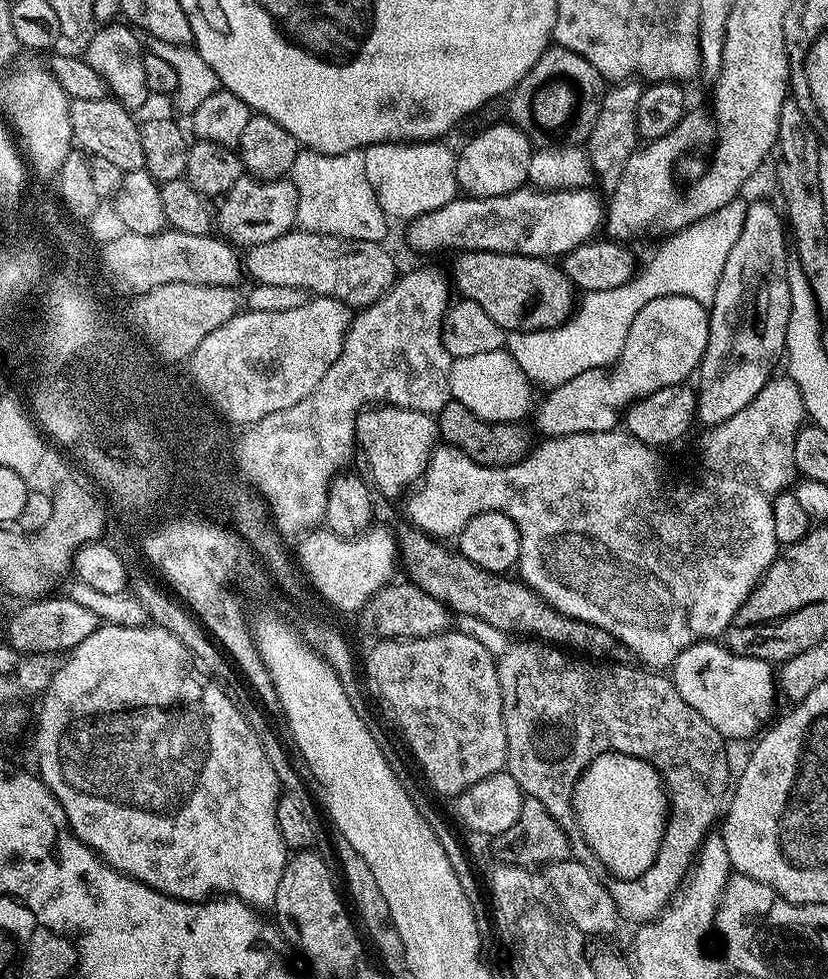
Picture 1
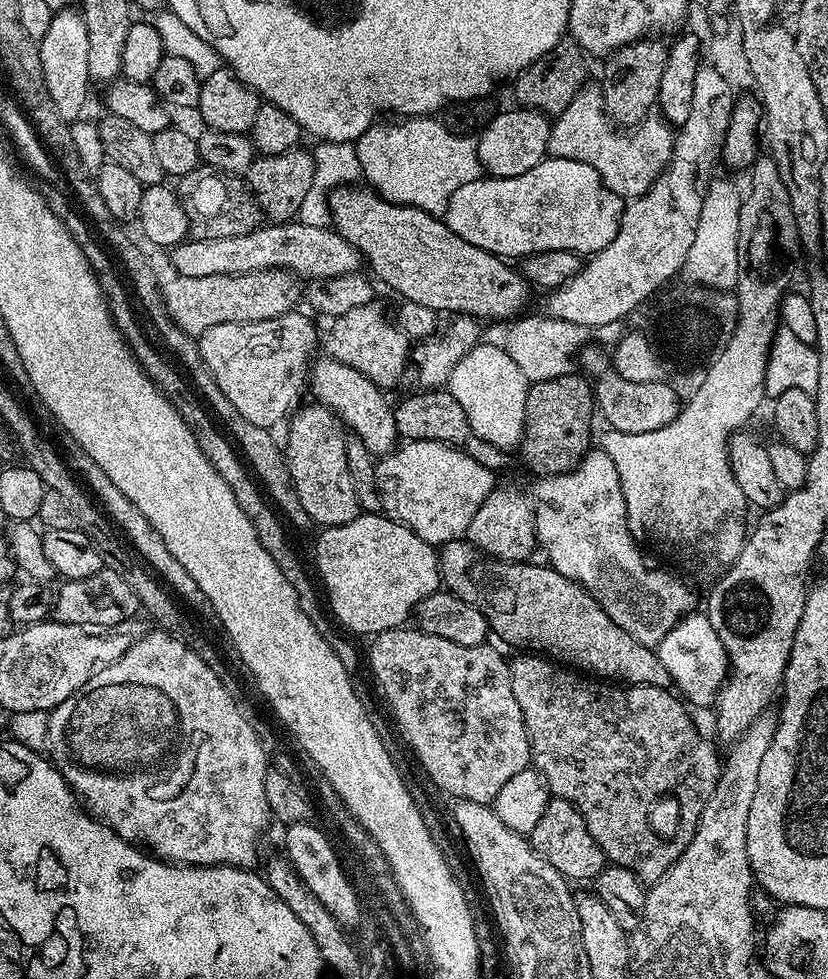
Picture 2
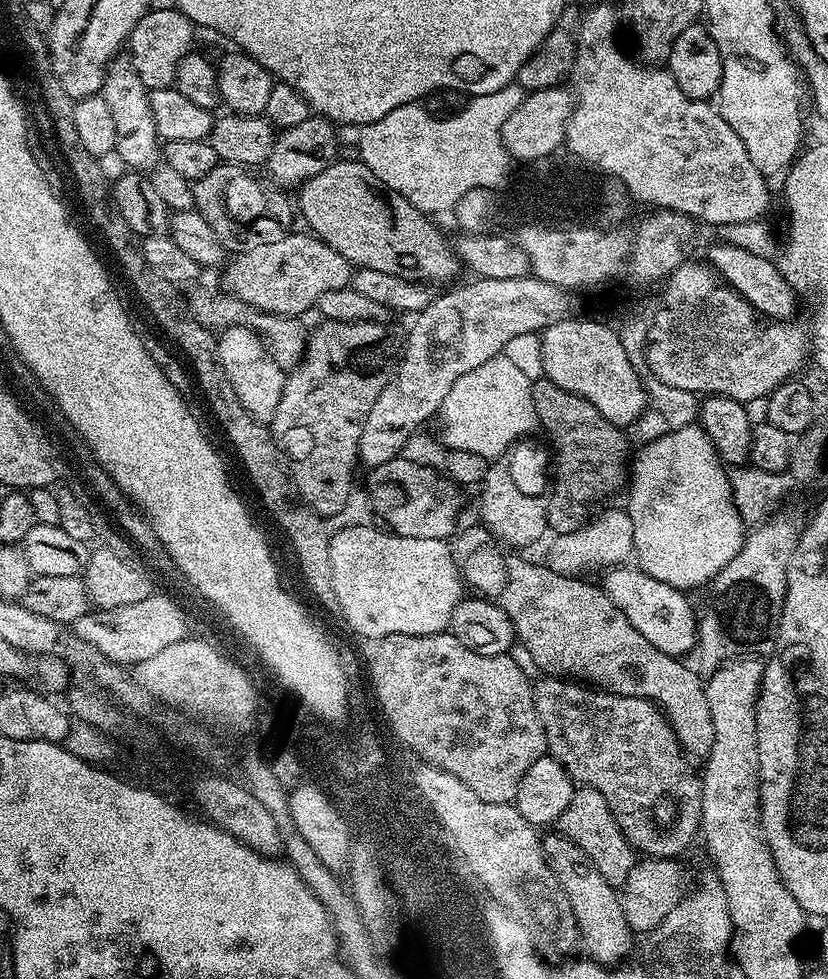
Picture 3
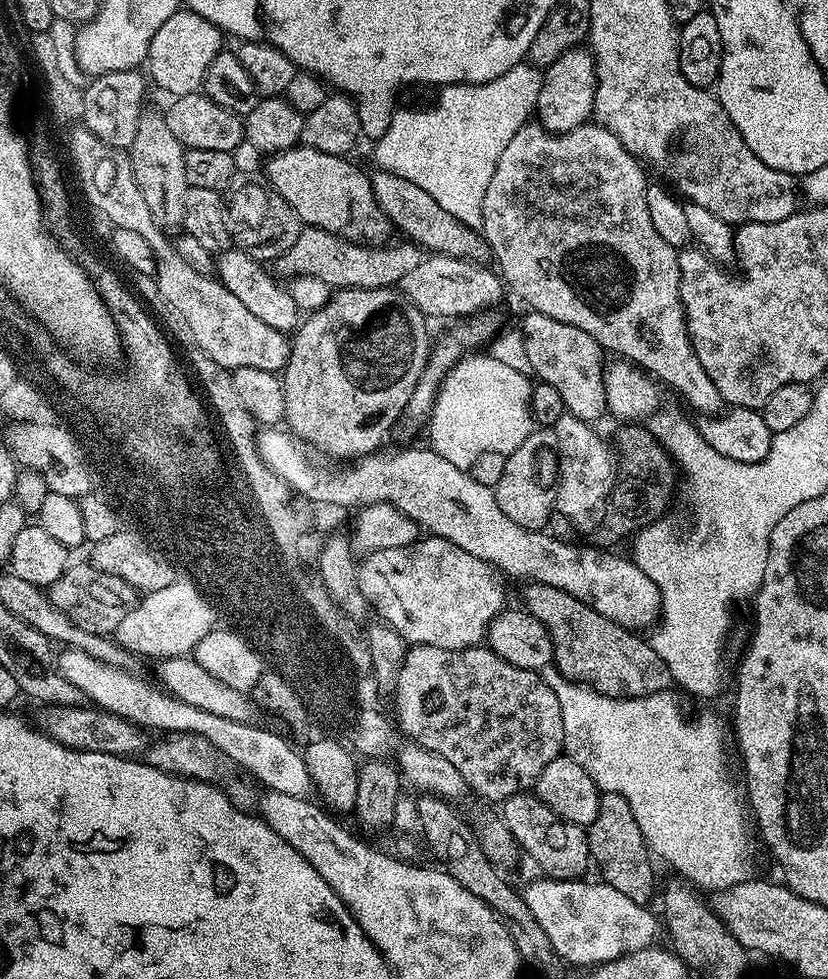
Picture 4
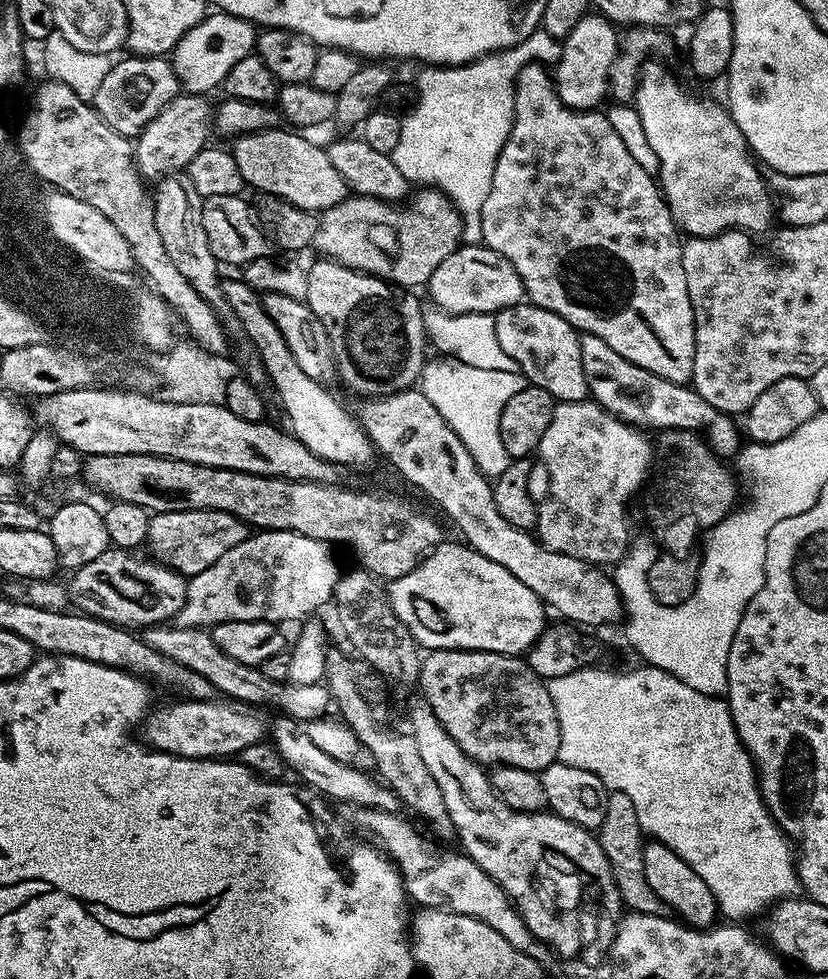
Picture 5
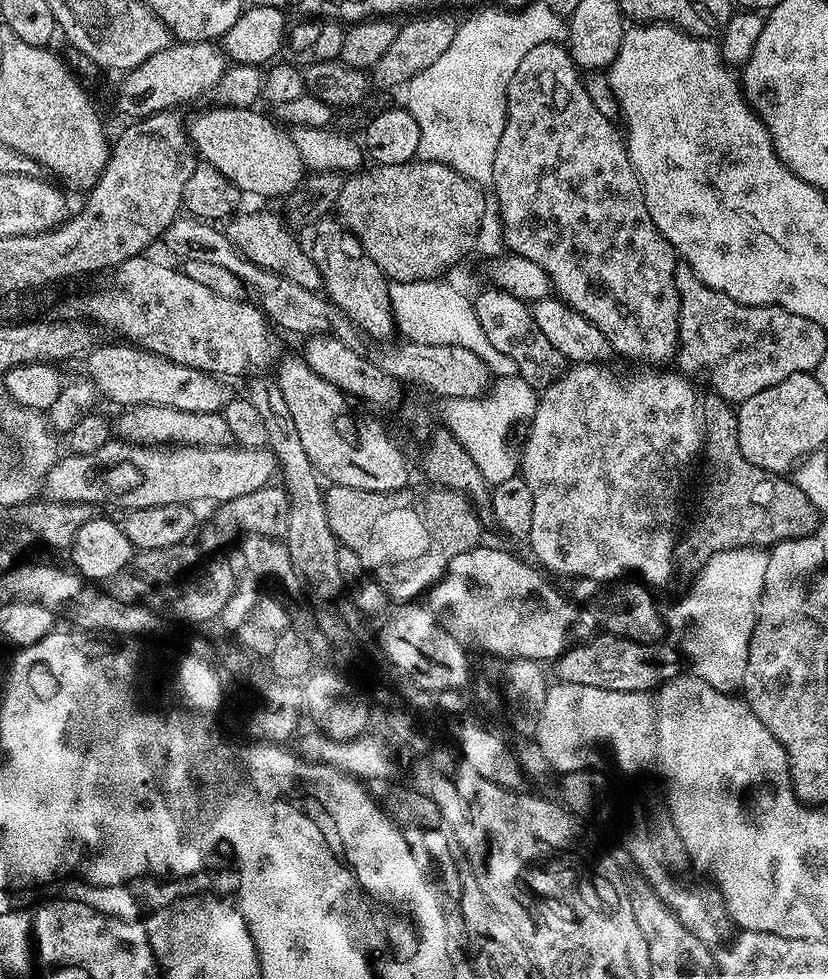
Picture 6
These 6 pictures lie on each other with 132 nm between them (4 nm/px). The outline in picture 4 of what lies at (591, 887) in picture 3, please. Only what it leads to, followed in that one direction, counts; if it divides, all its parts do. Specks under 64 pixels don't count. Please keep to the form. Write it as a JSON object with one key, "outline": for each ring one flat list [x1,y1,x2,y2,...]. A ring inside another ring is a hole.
{"outline":[[535,791,516,792,499,805,499,815,517,842,519,851,524,852,541,868,543,875,550,880,575,880,583,877,590,868,588,855,588,833,583,827,564,820,550,806,536,797]]}

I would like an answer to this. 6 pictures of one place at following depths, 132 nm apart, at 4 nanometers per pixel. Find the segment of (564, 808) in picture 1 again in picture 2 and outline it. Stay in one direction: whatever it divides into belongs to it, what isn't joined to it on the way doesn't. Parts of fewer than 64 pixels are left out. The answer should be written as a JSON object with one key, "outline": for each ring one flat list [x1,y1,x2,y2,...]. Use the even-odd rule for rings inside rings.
{"outline":[[539,654,517,656,520,657,516,661,513,659,508,669,514,698,518,698,518,710,522,710,524,715,532,747,531,767,540,773,555,799,570,802,580,811,590,838,598,842,605,857,615,867,628,868,635,876,640,875,642,868,648,868,641,881,661,880,679,856,676,852,652,852,652,848,628,848,628,820,645,816,644,804,649,806,650,814,656,816,660,808,669,803,674,810,674,818,666,832,667,839,690,838,688,832,692,835,696,833,692,820,699,822,710,794,714,794,714,786,722,771,721,754,719,756,715,746,696,729,691,716,693,713,686,707,685,701,668,688,649,684,621,686,616,682,589,678]]}

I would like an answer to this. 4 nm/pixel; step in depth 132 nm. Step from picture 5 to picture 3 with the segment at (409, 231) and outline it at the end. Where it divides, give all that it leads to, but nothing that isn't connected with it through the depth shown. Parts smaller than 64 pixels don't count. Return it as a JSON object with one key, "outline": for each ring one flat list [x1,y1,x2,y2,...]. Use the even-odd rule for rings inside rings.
{"outline":[[296,230,286,238,278,238,278,242,266,242,263,246,254,246,254,250,233,255,223,269,223,291,257,312,300,318,305,315,303,312,311,308,313,311,319,305,322,294,349,287,354,275,351,262,342,258,338,250,304,232]]}

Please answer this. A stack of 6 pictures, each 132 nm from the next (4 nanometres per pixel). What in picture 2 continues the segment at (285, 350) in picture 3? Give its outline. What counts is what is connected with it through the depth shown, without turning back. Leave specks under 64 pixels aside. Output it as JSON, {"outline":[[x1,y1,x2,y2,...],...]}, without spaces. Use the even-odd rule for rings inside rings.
{"outline":[[324,354,313,359,310,365,310,392,326,408,331,408,339,416,349,433,352,432,376,455,383,458,397,447,398,437,394,422,394,408,381,388,369,376,338,362,333,356]]}

